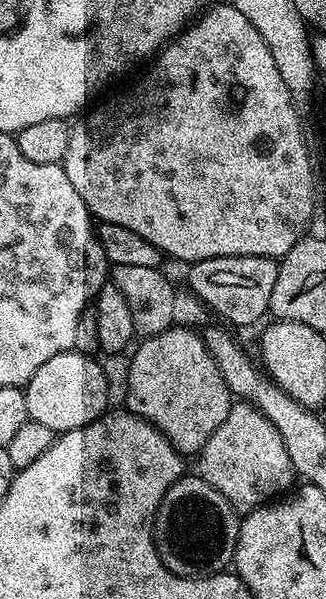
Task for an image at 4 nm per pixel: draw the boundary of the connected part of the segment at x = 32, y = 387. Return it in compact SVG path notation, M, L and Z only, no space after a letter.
M73 350L48 358L48 362L44 362L44 366L40 366L24 386L29 419L61 434L88 426L103 415L108 408L106 399L110 396L110 384L106 381L105 370L94 359L93 355Z

